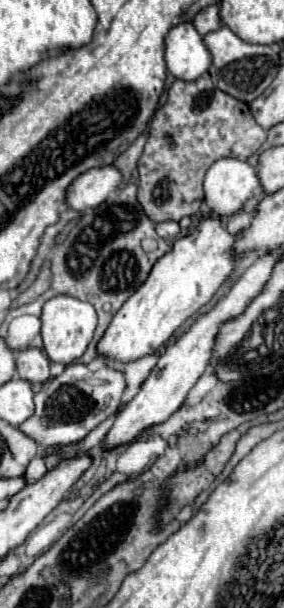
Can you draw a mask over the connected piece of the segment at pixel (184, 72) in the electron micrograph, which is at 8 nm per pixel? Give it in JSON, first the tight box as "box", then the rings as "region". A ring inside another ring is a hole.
{"box":[165,22,211,80],"region":[[[189,22],[175,24],[165,36],[167,70],[179,80],[197,80],[211,66],[211,54],[203,38]]]}

